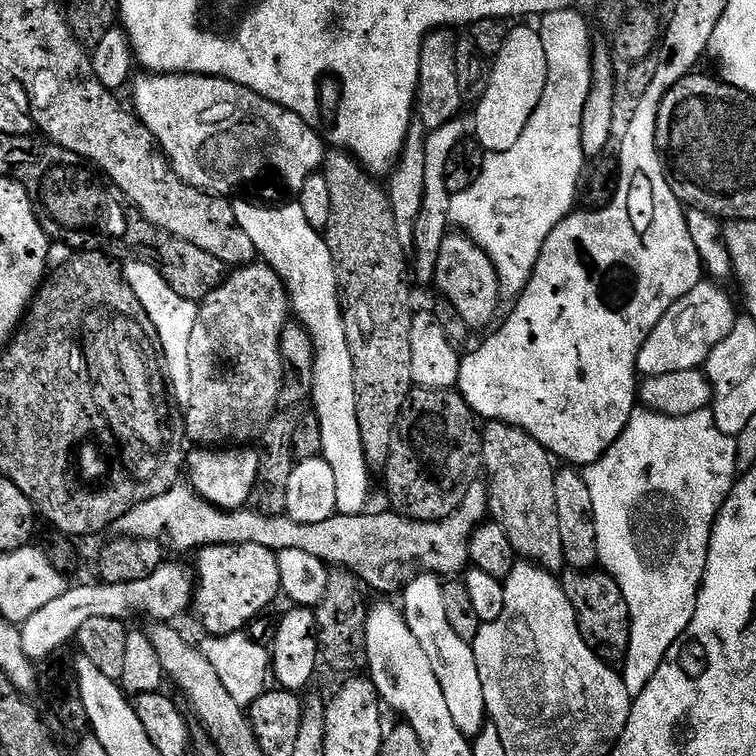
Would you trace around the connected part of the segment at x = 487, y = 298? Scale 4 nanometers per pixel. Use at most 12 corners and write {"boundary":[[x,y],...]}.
{"boundary":[[469,237],[442,242],[434,288],[484,328],[502,303],[490,258]]}

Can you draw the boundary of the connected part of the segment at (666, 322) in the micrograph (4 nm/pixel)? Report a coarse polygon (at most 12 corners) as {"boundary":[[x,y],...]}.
{"boundary":[[716,282],[690,290],[650,330],[641,377],[694,370],[734,330]]}

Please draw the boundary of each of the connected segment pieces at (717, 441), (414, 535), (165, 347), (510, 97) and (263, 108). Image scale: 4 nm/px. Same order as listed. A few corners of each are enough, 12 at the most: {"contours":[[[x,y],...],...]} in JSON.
{"contours":[[[640,406],[583,469],[646,690],[738,479],[711,411]],[[179,482],[119,535],[172,548],[306,550],[369,589],[411,564],[452,578],[489,515],[477,482],[445,520],[326,522],[225,510]],[[153,264],[126,268],[172,364],[173,394],[190,398],[190,334],[197,301],[165,282]],[[509,27],[474,139],[510,150],[546,90],[535,27]],[[140,74],[135,115],[182,182],[298,190],[321,133],[221,76]]]}

